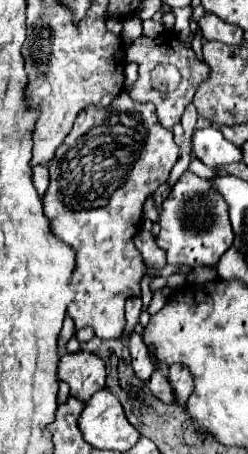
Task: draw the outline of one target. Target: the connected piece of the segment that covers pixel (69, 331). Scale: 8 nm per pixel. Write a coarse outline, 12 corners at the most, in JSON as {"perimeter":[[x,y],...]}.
{"perimeter":[[64,318],[60,332],[60,352],[66,350],[66,342],[76,334],[74,320]]}

